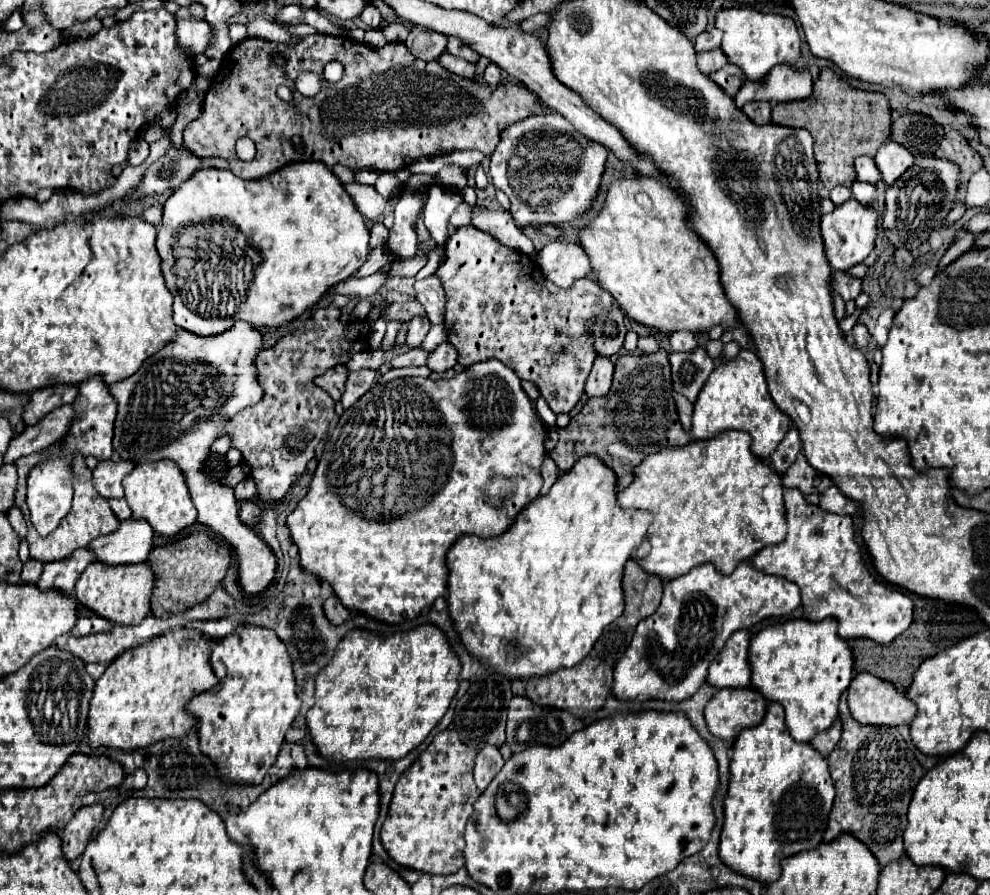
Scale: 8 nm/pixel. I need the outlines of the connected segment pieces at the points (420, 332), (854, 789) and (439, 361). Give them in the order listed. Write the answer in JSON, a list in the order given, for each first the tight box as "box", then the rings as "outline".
[{"box":[407,316,431,348],"outline":[[[415,316],[409,320],[409,332],[407,332],[407,344],[411,348],[419,348],[419,344],[423,342],[423,338],[427,336],[431,328],[431,322],[425,316]]]},{"box":[825,694,923,866],"outline":[[[845,694],[839,702],[839,718],[843,720],[843,734],[835,750],[827,756],[837,796],[833,802],[835,812],[831,810],[829,814],[825,840],[829,842],[837,838],[839,832],[849,832],[885,866],[905,854],[903,830],[907,824],[907,806],[923,776],[923,768],[897,728],[857,724],[849,712]]]},{"box":[427,342,457,372],"outline":[[[441,342],[433,352],[429,352],[427,358],[427,366],[437,372],[453,368],[455,362],[457,362],[457,350],[449,342]]]}]

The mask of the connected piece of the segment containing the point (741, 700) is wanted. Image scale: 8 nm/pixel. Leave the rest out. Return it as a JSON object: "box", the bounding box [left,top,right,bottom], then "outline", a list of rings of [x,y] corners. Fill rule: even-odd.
{"box":[705,688,767,740],"outline":[[[721,688],[705,708],[709,730],[723,740],[735,738],[743,728],[763,720],[767,700],[755,688]]]}

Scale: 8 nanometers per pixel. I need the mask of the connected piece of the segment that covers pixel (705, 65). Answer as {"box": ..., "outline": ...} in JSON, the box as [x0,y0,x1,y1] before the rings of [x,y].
{"box":[697,48,727,74],"outline":[[[715,48],[715,50],[709,50],[709,52],[699,52],[697,54],[697,66],[703,74],[711,74],[719,68],[723,68],[723,64],[727,64],[727,56],[723,56],[723,50],[721,48]]]}

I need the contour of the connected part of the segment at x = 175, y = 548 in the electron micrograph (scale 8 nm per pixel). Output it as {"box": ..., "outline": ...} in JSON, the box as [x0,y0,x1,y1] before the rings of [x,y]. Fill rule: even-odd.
{"box":[147,528,231,618],"outline":[[[201,528],[185,538],[153,548],[147,562],[153,566],[157,578],[151,596],[151,612],[159,618],[167,618],[169,612],[177,614],[199,604],[223,582],[231,564],[231,548],[215,538],[209,530]]]}

